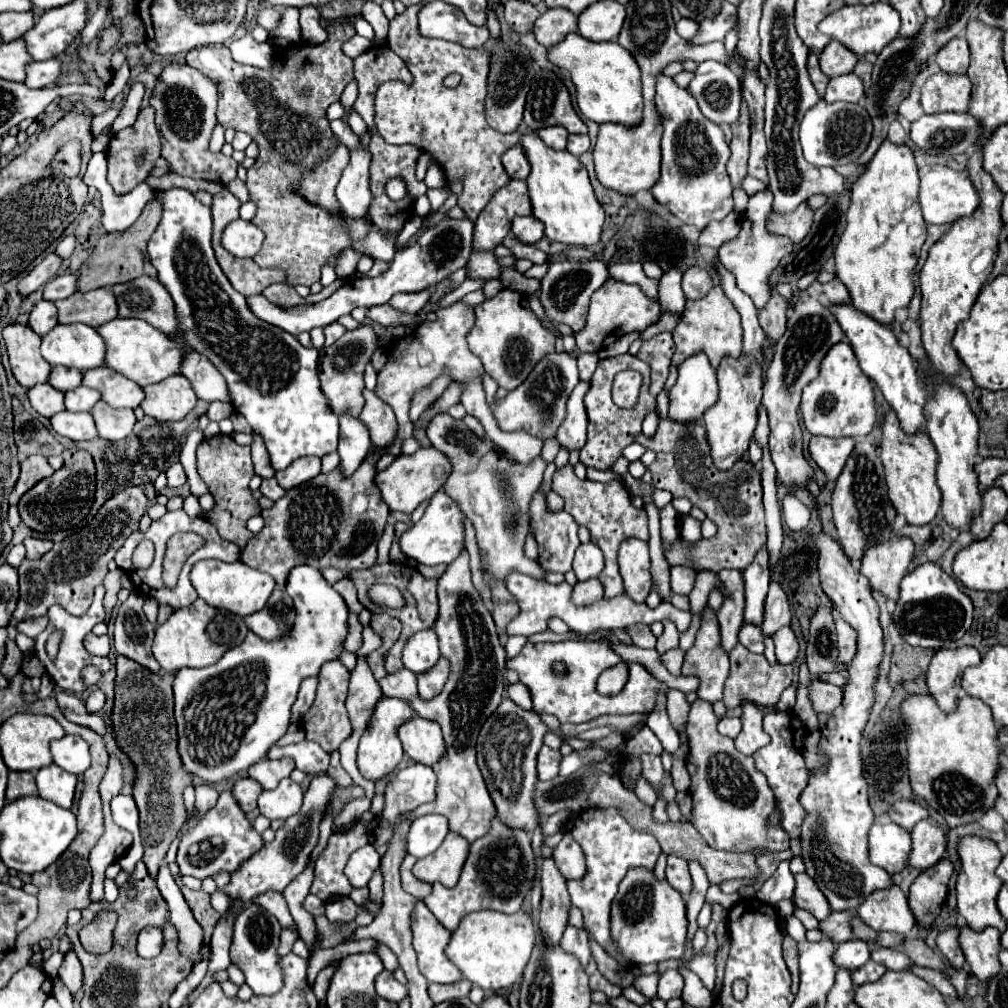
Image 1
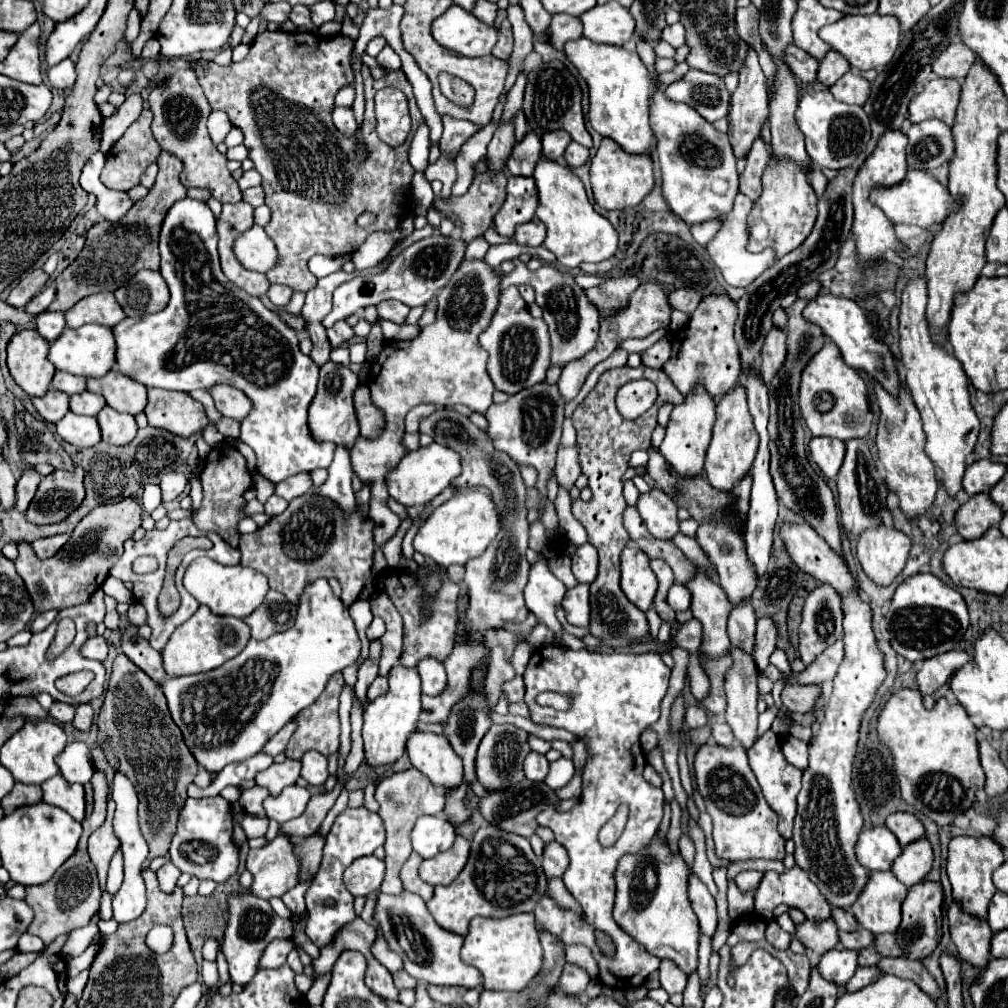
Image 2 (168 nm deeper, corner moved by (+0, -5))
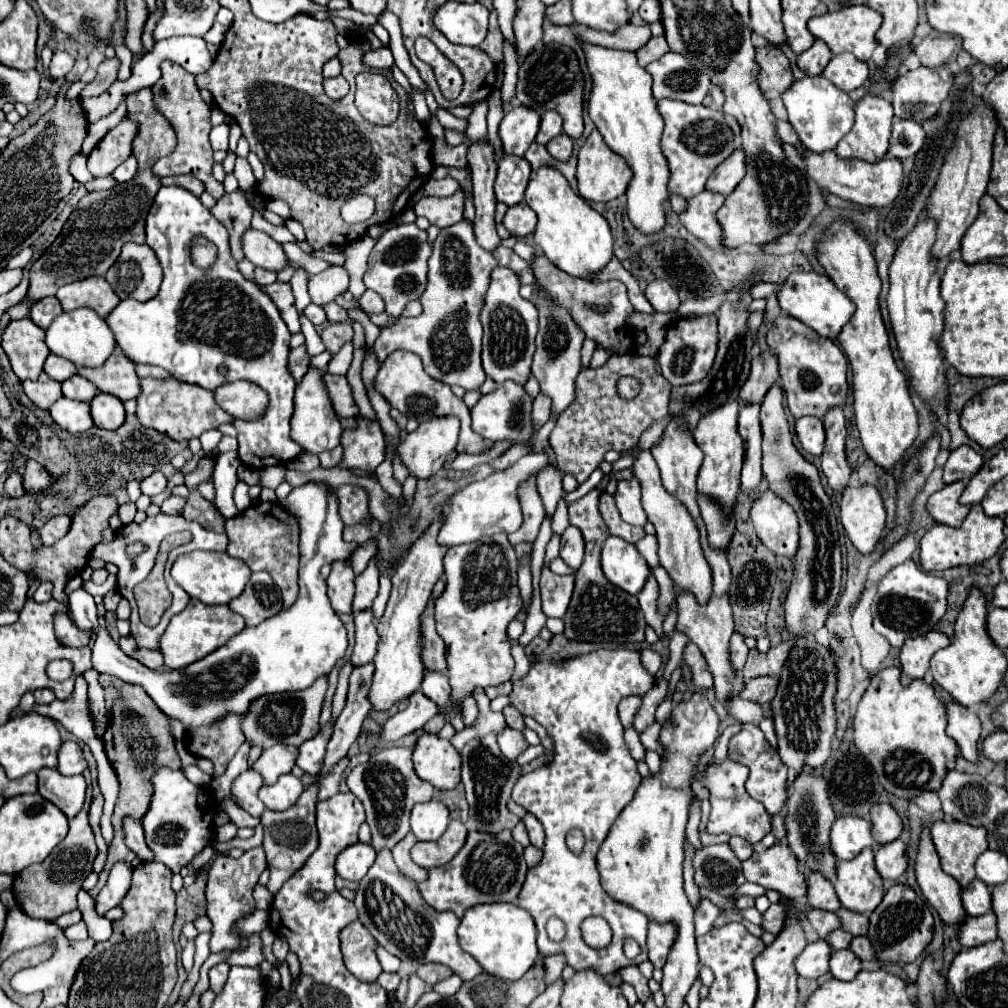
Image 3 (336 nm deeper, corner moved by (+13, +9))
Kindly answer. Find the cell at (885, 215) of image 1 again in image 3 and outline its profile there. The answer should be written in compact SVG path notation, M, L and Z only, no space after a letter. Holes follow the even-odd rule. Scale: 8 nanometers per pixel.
M865 93L855 103L855 125L839 141L835 153L841 159L863 159L867 163L879 161L887 153L891 123L891 103L873 93Z

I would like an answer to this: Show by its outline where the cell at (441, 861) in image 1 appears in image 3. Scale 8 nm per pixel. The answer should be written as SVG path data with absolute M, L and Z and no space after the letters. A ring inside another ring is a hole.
M451 821L441 839L425 843L417 841L415 847L411 849L411 859L425 869L445 865L459 853L461 845L465 843L465 837L467 837L465 825L461 821Z

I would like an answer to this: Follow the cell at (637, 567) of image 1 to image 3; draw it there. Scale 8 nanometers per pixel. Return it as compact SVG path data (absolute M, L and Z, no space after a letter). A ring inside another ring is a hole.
M609 535L607 541L603 543L601 567L605 577L613 585L621 587L631 595L637 595L643 589L651 573L647 561L635 549L635 545L615 535Z

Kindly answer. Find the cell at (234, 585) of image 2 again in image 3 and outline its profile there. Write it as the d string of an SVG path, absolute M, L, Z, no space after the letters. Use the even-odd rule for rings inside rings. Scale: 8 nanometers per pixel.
M191 551L191 553L177 557L177 561L173 563L171 575L175 583L189 593L189 597L199 599L207 605L221 605L221 603L229 603L243 591L245 583L251 577L251 569L241 559L235 559L227 553Z

